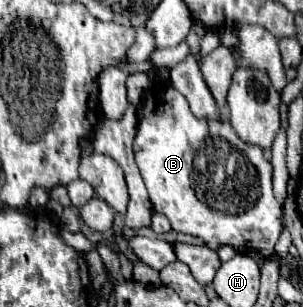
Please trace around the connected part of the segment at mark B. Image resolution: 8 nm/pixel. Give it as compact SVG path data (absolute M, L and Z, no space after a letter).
M175 88L149 92L139 110L133 152L153 202L153 210L167 216L173 230L199 236L213 250L219 250L219 246L233 246L239 252L259 252L263 256L271 254L281 234L281 206L273 196L271 184L273 168L271 162L263 156L263 150L243 142L227 120L217 122L195 118L185 96Z

